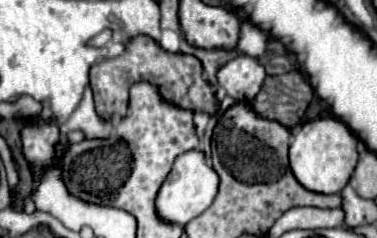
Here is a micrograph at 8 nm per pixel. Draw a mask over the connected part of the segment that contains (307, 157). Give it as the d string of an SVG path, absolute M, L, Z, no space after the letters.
M327 117L327 119L307 121L301 125L297 135L293 137L293 143L289 149L291 171L295 173L297 181L309 191L325 193L325 195L339 193L347 185L347 181L357 165L355 145L357 145L355 135L339 119Z

